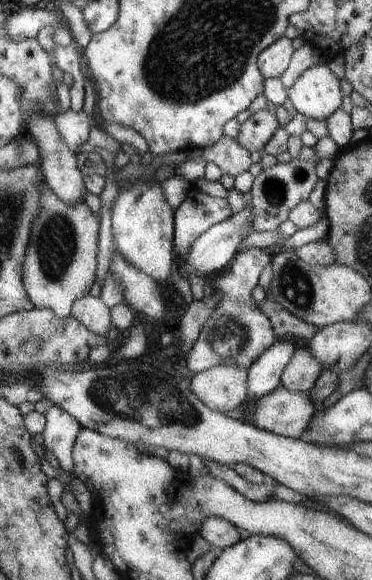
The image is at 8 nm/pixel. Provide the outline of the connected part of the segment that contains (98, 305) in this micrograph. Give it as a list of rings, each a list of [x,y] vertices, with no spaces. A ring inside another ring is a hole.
[[[86,294],[74,300],[70,317],[81,323],[90,333],[106,338],[110,331],[110,309],[102,303],[100,296]]]

